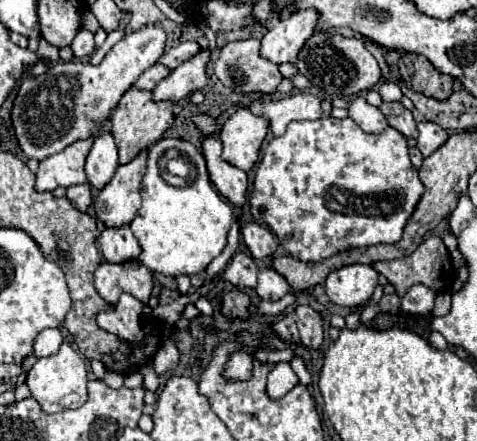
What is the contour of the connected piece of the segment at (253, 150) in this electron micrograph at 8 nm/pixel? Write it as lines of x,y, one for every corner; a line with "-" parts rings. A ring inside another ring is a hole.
248,108
236,110
226,120
220,132
220,138
224,144
222,158
228,164
248,172
258,160
260,144
266,138
266,132
268,132
266,118
252,114

